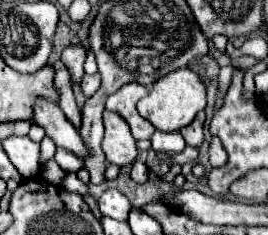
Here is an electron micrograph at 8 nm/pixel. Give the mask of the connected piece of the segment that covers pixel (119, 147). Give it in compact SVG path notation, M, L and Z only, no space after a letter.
M105 110L103 114L103 124L105 124L103 152L107 162L117 166L133 164L137 158L137 146L129 130L129 124L119 114L113 114L109 110Z

